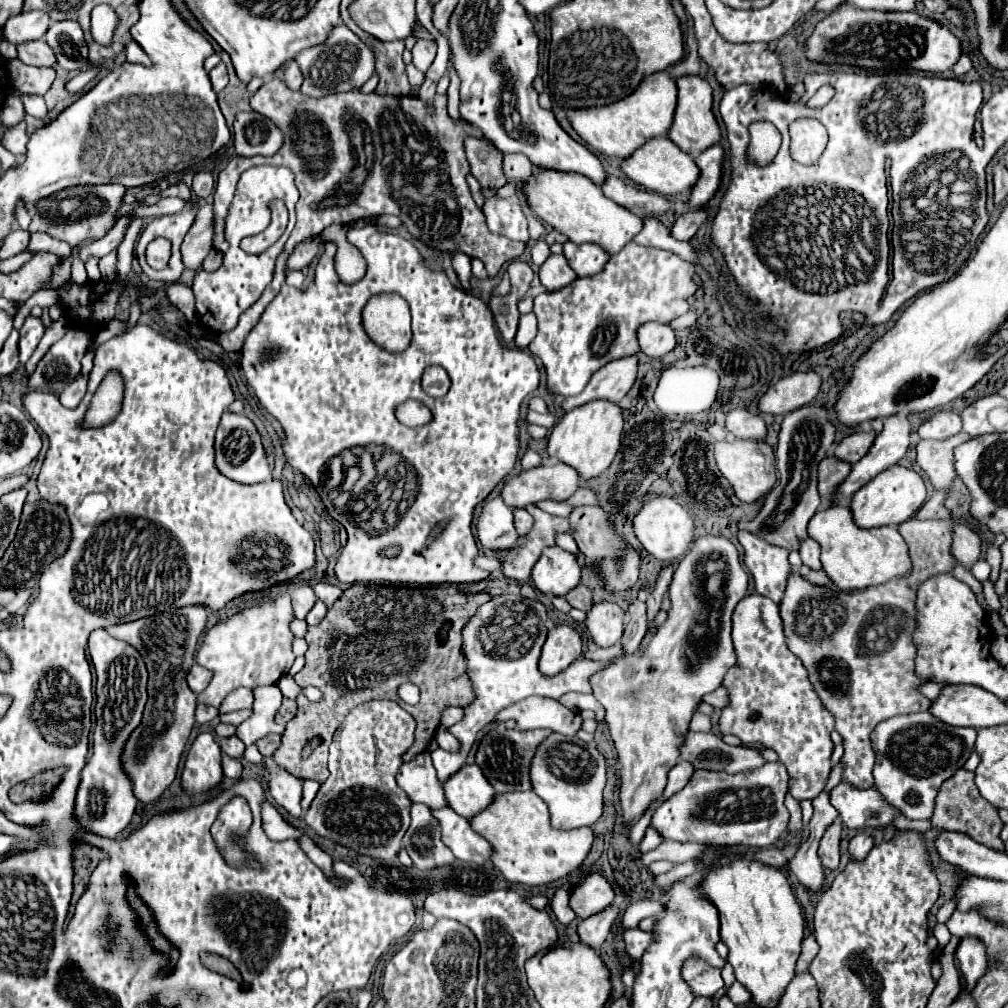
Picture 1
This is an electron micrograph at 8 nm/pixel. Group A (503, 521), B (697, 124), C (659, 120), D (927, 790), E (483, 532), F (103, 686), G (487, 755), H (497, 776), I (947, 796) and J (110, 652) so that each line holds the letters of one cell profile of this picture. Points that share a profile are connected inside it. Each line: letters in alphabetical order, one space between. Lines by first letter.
A E
B
C
D
F J
G H
I

